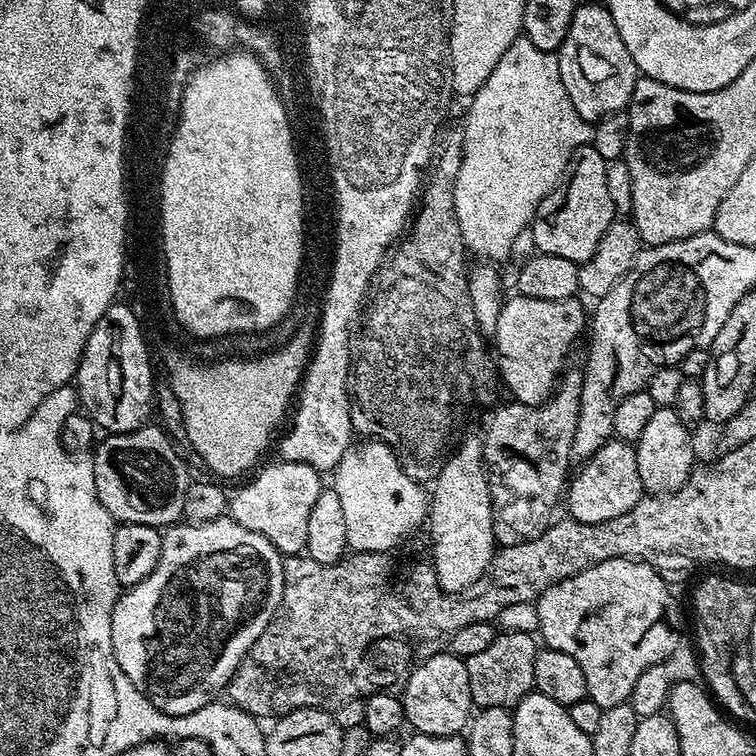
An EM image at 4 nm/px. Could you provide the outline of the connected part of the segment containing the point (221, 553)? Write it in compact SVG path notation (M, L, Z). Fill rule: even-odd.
M228 514L221 516L219 520L211 520L205 524L177 522L171 527L163 529L162 554L156 569L133 588L121 591L116 598L116 605L112 611L114 658L118 662L122 674L126 674L126 678L130 678L130 682L134 682L137 688L141 688L144 691L144 697L167 716L182 716L190 714L192 711L201 710L202 706L215 701L227 689L229 682L232 681L232 675L238 670L242 658L246 658L250 646L254 646L254 642L258 642L258 638L262 638L262 630L266 630L266 626L270 626L270 622L276 616L276 611L280 608L283 589L284 556L262 534L248 530L246 526L242 526Z

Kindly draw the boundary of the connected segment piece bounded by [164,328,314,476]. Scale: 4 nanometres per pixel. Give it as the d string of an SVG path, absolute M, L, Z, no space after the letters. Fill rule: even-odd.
M300 328L296 336L290 337L281 348L276 348L265 356L252 356L249 360L220 360L217 364L199 364L196 360L187 360L180 352L172 352L165 358L164 364L168 367L166 382L174 390L174 394L178 394L188 435L187 443L192 444L196 451L193 453L204 463L209 473L213 472L216 476L240 476L247 468L257 467L256 459L267 450L280 419L287 412L289 415L290 405L301 387L313 351L313 333Z

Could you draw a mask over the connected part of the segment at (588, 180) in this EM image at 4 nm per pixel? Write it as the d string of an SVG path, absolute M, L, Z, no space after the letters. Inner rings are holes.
M592 143L584 144L578 150L574 150L558 186L553 192L546 194L531 222L537 253L545 252L554 254L558 258L570 258L570 262L581 265L588 261L594 250L598 250L598 242L602 242L602 234L606 234L606 230L618 216L614 210L614 202L610 202L610 193L606 186L607 169L608 161L602 158L602 154L598 154L598 150L594 150Z

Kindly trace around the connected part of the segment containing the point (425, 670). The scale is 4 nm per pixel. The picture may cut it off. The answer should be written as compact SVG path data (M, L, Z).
M441 650L417 663L407 684L403 685L402 699L407 723L413 724L416 727L413 729L421 736L455 736L463 733L474 715L466 663L448 650Z

